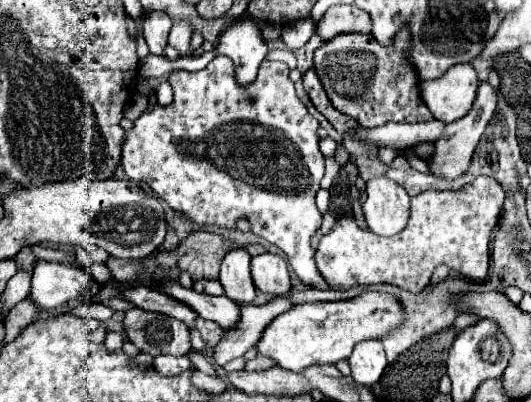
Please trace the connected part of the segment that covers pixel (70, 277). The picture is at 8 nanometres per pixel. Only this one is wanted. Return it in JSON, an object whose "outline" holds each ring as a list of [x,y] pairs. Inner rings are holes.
{"outline":[[[36,260],[32,270],[32,298],[44,308],[58,308],[88,292],[88,276],[82,268]]]}

